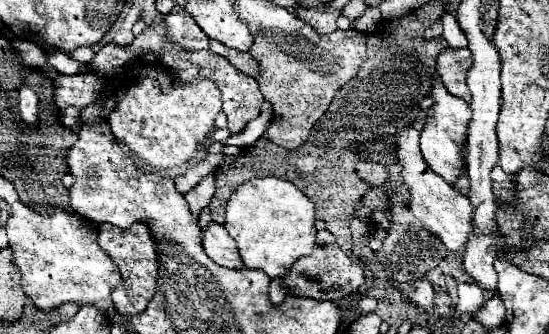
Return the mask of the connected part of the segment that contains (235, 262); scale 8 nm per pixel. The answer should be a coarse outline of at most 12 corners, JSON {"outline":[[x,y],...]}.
{"outline":[[219,223],[203,231],[203,249],[219,265],[241,269],[233,237]]}

